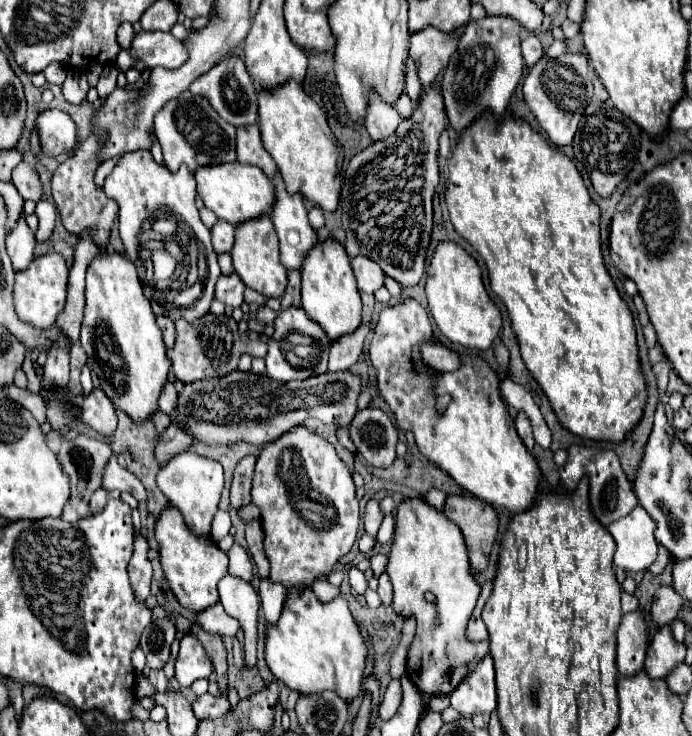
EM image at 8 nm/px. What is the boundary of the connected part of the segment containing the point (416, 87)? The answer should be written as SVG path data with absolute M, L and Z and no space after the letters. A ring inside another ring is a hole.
M411 60L407 62L407 80L405 80L405 90L407 90L407 94L411 96L411 100L413 100L413 104L415 104L415 102L419 100L419 96L421 96L421 82L419 82L417 70L415 70L415 66L413 66Z

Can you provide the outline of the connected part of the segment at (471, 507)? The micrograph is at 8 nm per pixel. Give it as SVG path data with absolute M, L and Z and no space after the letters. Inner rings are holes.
M447 496L443 514L461 528L473 570L485 570L497 534L495 508L473 496Z

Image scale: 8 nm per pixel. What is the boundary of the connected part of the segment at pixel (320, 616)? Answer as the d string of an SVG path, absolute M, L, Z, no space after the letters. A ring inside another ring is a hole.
M311 588L303 590L291 590L289 598L283 606L283 612L277 620L277 624L267 626L265 634L265 662L273 676L289 686L291 690L297 690L301 694L313 694L323 690L337 692L343 700L351 700L359 694L361 682L363 682L363 668L365 668L365 656L367 646L363 642L363 636L349 612L347 600L337 596L331 602L321 602Z

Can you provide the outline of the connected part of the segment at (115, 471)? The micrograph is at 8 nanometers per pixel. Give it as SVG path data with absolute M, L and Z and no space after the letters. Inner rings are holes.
M111 456L111 460L107 462L107 466L103 468L103 476L101 476L101 486L105 490L117 490L117 492L129 492L131 496L135 496L139 502L147 500L145 488L141 484L141 480L137 476L133 476L131 472L127 472L125 468L121 468L117 464L117 456Z

